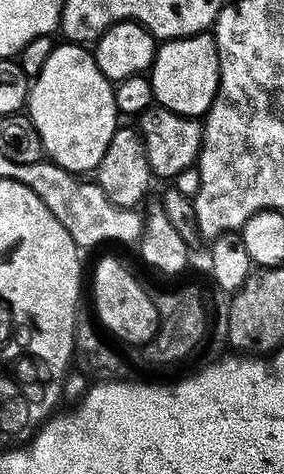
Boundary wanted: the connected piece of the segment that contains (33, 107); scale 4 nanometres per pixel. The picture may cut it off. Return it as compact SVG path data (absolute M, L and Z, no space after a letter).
M69 42L63 45L47 58L38 78L35 77L27 103L28 115L41 136L45 155L51 162L70 174L86 176L96 172L112 144L114 134L120 129L120 115L114 95L115 83L106 78L97 66L95 55L83 45Z

